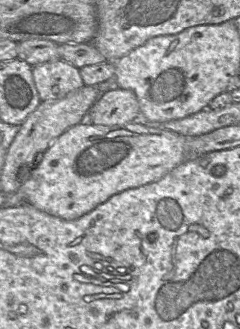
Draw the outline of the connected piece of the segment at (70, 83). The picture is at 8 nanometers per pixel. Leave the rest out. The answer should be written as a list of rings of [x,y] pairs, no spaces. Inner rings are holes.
[[[62,59],[33,66],[32,74],[43,102],[62,99],[84,86],[79,69]]]

